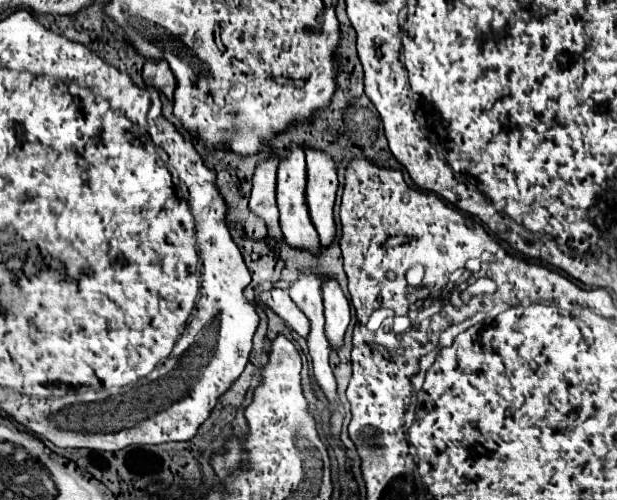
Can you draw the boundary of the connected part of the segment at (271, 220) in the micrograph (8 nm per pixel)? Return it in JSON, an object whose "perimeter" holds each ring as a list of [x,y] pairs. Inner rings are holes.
{"perimeter":[[[273,156],[265,162],[261,162],[255,168],[253,176],[253,190],[251,190],[251,200],[249,208],[253,214],[265,220],[269,236],[275,238],[277,242],[285,242],[285,236],[279,228],[279,210],[275,204],[275,172],[277,172],[279,158]]]}

